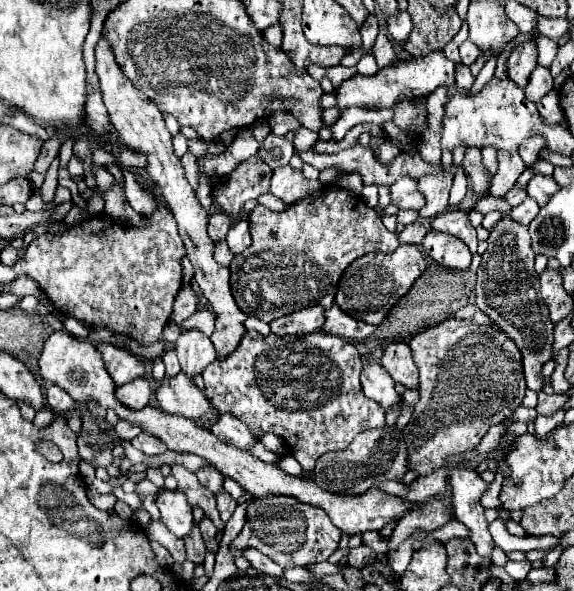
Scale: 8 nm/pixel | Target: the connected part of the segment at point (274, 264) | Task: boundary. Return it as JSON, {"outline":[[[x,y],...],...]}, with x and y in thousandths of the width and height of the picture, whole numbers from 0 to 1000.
{"outline":[[[564,313],[547,327],[537,327],[526,340],[516,340],[512,347],[502,347],[498,357],[470,357],[460,347],[446,347],[443,357],[432,364],[436,371],[436,394],[439,394],[439,415],[408,431],[401,445],[401,486],[404,503],[415,513],[415,519],[429,533],[443,533],[460,547],[470,547],[491,533],[523,526],[530,519],[561,516],[564,523],[575,523],[582,516],[585,482],[599,455],[624,435],[659,425],[659,428],[683,428],[693,421],[693,398],[676,391],[666,381],[662,364],[638,347],[631,333],[610,333],[603,320],[582,320],[582,313]]]}

